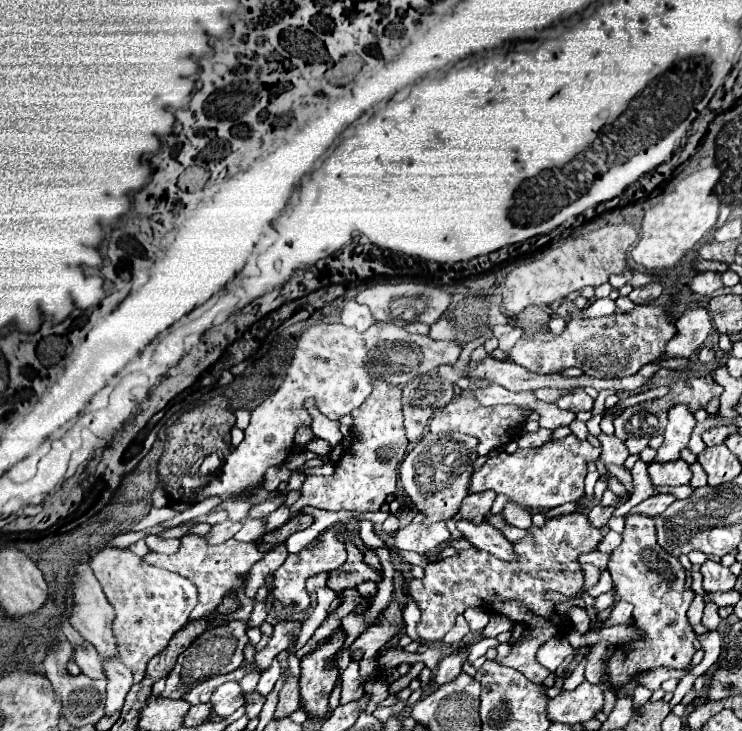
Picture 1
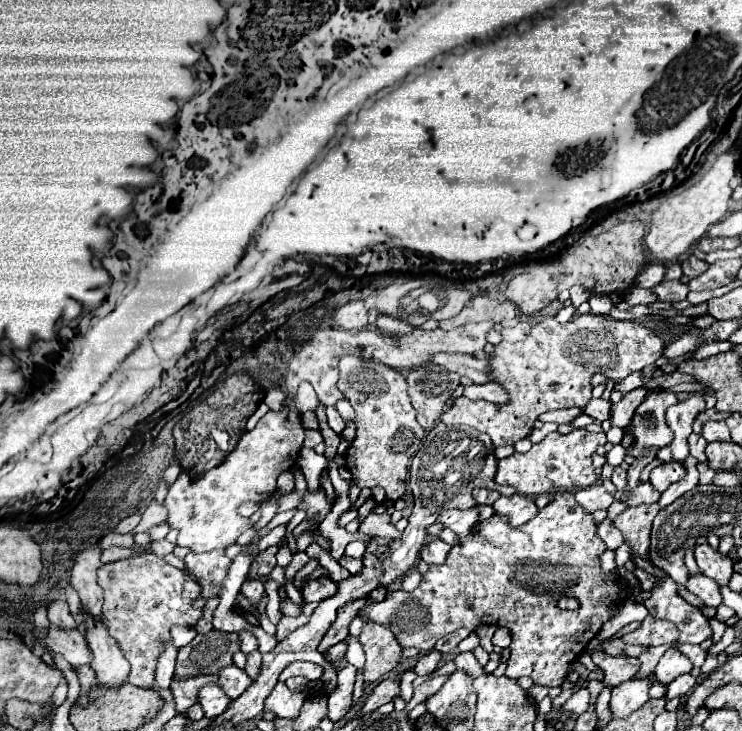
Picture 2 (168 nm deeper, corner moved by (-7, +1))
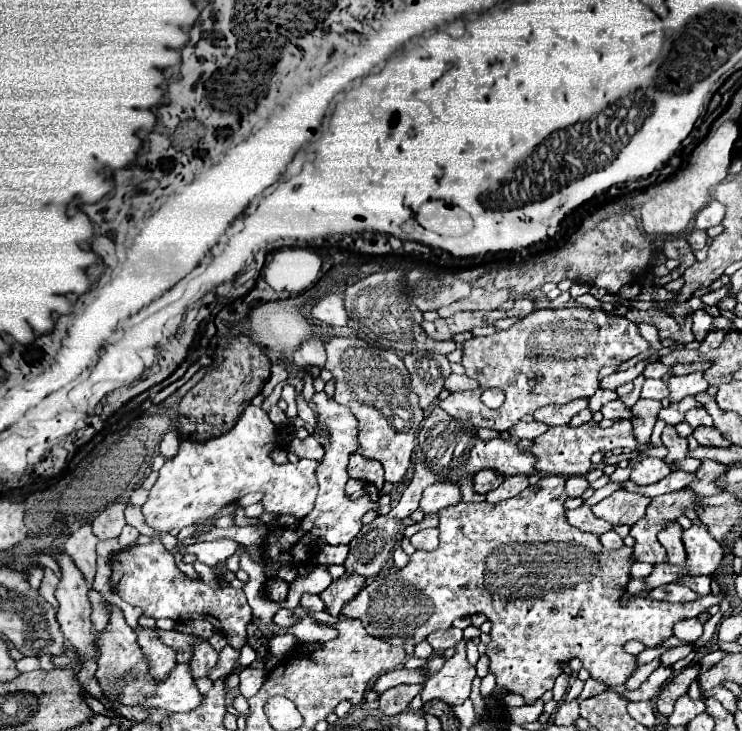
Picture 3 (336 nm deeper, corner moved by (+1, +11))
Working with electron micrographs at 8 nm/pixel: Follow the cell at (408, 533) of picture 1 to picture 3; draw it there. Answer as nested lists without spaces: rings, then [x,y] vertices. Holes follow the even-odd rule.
[[[315,393],[313,399],[309,401],[309,407],[315,411],[317,425],[323,425],[329,431],[329,439],[323,439],[319,435],[319,431],[313,433],[313,437],[325,449],[325,455],[323,455],[323,459],[319,461],[319,465],[315,469],[317,479],[319,479],[319,495],[317,495],[313,511],[307,513],[303,519],[299,519],[295,529],[283,529],[283,531],[277,529],[271,535],[267,535],[263,549],[265,549],[267,557],[271,561],[275,561],[277,567],[287,565],[287,563],[299,565],[303,561],[309,561],[311,553],[313,553],[313,549],[317,545],[317,539],[325,541],[327,545],[349,543],[359,533],[359,529],[363,527],[361,517],[367,511],[375,511],[379,507],[371,499],[355,499],[355,501],[351,501],[349,497],[345,497],[345,485],[347,479],[349,479],[347,472],[349,457],[353,453],[357,453],[357,449],[359,449],[359,441],[357,441],[359,421],[357,421],[357,417],[353,413],[349,413],[347,407],[343,407],[343,405],[335,403],[333,399],[329,399],[325,393]]]

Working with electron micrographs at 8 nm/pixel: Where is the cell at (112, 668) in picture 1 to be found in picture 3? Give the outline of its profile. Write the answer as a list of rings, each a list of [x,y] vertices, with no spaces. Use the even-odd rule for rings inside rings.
[[[57,549],[57,555],[55,555],[55,561],[59,565],[59,573],[61,573],[61,579],[59,579],[59,585],[55,589],[55,599],[59,601],[59,609],[57,609],[57,621],[61,625],[61,631],[69,643],[69,647],[85,661],[89,657],[95,657],[97,655],[97,649],[95,649],[95,639],[97,639],[97,633],[93,631],[93,625],[91,625],[91,603],[87,599],[87,593],[91,589],[91,585],[85,581],[83,573],[75,567],[75,563],[71,561],[71,557],[67,557],[67,553],[63,553],[61,549]]]

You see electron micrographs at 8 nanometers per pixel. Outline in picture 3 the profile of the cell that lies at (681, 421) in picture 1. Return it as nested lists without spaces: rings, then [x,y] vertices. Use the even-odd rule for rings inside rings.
[[[695,371],[683,377],[671,377],[669,381],[669,391],[671,391],[671,401],[681,401],[687,395],[695,395],[699,391],[707,391],[709,383],[703,379],[703,371]]]

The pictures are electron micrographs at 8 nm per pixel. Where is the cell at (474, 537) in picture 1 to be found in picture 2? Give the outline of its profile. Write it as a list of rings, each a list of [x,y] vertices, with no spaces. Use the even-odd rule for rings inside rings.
[[[475,507],[467,509],[467,511],[459,511],[459,509],[451,509],[451,511],[445,511],[443,517],[439,517],[439,521],[453,529],[459,537],[467,537],[471,533],[475,533],[475,527],[479,523],[479,511]]]

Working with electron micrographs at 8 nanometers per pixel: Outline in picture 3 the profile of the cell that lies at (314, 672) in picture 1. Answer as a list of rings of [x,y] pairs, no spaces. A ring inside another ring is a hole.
[[[341,575],[339,579],[333,579],[333,583],[319,595],[327,607],[327,613],[337,617],[347,601],[351,601],[363,587],[367,579],[361,575]]]

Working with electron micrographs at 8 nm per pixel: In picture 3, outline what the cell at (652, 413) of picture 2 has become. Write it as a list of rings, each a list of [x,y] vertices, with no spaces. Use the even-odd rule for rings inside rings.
[[[645,379],[641,397],[647,397],[647,399],[665,399],[667,395],[669,395],[669,389],[667,389],[667,385],[661,379]]]

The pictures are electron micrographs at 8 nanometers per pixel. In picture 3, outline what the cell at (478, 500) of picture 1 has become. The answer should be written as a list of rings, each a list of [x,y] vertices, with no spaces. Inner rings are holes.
[[[483,469],[475,475],[475,493],[487,493],[487,491],[493,491],[497,489],[501,483],[503,483],[505,477],[501,477],[499,473],[495,473],[493,469]]]

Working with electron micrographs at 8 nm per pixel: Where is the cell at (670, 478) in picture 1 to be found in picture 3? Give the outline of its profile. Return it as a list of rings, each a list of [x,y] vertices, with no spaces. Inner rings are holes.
[[[645,457],[645,459],[635,463],[635,467],[631,471],[631,481],[637,485],[651,485],[651,483],[661,481],[669,473],[671,473],[671,469],[663,459]]]

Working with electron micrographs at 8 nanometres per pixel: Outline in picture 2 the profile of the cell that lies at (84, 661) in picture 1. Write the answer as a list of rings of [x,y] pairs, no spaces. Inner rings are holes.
[[[51,627],[47,645],[51,647],[51,651],[61,653],[73,667],[91,663],[91,649],[87,645],[87,639],[77,629],[63,631],[63,629]]]

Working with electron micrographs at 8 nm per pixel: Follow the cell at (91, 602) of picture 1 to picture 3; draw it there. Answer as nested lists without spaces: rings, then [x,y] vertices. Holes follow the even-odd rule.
[[[89,523],[73,531],[63,545],[67,555],[75,561],[75,565],[81,569],[81,573],[89,583],[93,583],[93,577],[95,577],[95,561],[97,561],[95,545],[97,545],[97,537],[91,533]]]

